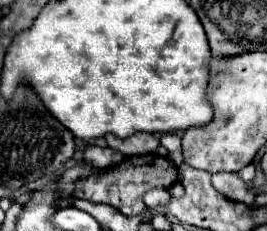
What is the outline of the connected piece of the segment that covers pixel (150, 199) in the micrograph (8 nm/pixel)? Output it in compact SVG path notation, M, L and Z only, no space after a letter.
M151 189L149 193L145 193L143 201L147 207L155 207L155 205L165 205L169 201L169 191L167 189Z

